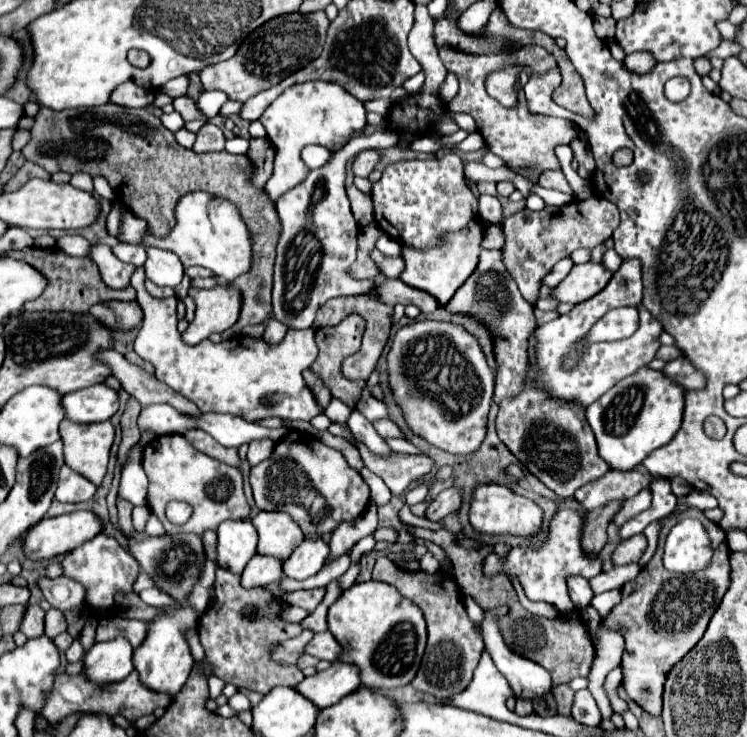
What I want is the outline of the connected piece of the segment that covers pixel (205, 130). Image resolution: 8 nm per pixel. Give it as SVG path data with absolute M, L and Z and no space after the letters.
M206 123L206 125L198 131L192 149L194 149L196 153L222 151L222 149L224 149L224 143L226 143L226 137L224 137L222 129L216 127L216 125L212 125L212 123Z

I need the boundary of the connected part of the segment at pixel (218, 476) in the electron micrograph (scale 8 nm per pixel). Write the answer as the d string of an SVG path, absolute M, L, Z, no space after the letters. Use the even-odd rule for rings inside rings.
M160 435L156 441L150 441L142 451L142 467L150 481L148 507L158 515L166 533L202 535L208 529L216 531L222 521L250 517L250 505L244 497L244 479L240 469L200 453L186 441L184 435ZM170 501L186 501L194 507L192 517L184 525L174 525L166 519L164 509Z

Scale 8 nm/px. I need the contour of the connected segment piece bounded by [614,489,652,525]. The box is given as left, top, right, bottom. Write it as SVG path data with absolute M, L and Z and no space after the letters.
M642 489L636 497L632 497L632 499L626 499L626 501L624 501L622 511L614 517L614 523L622 525L628 517L634 517L636 513L640 513L640 511L648 509L648 507L650 507L650 503L652 503L652 491L650 491L650 489Z

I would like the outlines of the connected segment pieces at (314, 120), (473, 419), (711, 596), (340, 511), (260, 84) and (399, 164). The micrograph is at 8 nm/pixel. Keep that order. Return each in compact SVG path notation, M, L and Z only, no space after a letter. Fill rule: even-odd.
M308 81L288 87L260 117L260 123L268 131L268 139L276 147L274 173L264 187L272 201L276 201L282 193L294 189L308 177L310 169L300 157L300 151L306 145L322 145L330 151L342 149L358 131L368 125L366 113L368 111L364 109L364 105L336 83Z
M442 321L410 323L396 333L388 369L394 397L414 433L454 455L468 455L480 447L488 427L494 375L470 333Z
M688 509L686 513L672 517L664 523L660 531L658 551L654 557L646 563L646 567L638 573L636 579L624 583L622 587L622 601L612 609L612 613L602 621L606 627L620 631L618 625L624 625L626 649L622 655L622 687L626 693L648 713L660 715L660 693L664 689L664 677L668 675L668 669L680 661L704 635L708 621L712 619L714 611L718 609L724 593L730 587L730 549L726 543L726 533L720 525L712 523L704 517L698 509ZM682 517L696 517L704 523L708 535L712 537L712 545L716 549L712 565L698 573L670 573L662 565L662 553L664 553L664 541L670 529L680 521Z
M288 431L276 443L272 455L252 467L250 485L260 511L290 513L306 537L318 537L334 531L342 521L358 517L370 501L368 485L360 473L346 463L344 455L304 431ZM316 497L322 497L320 517L316 509L310 509Z
M296 11L296 13L274 17L272 21L264 23L244 39L244 43L236 51L236 57L204 69L200 73L202 85L206 91L218 89L224 91L228 99L244 103L252 95L270 89L272 85L280 83L284 77L292 75L294 71L314 61L322 53L328 25L330 21L324 11L314 11L314 13Z
M444 153L440 157L428 157L422 161L408 159L390 163L384 169L382 179L374 183L372 201L374 201L374 219L382 227L382 231L394 237L398 243L412 245L416 249L430 249L432 245L438 245L444 233L466 227L470 217L478 215L478 199L464 185L464 163L456 153Z

